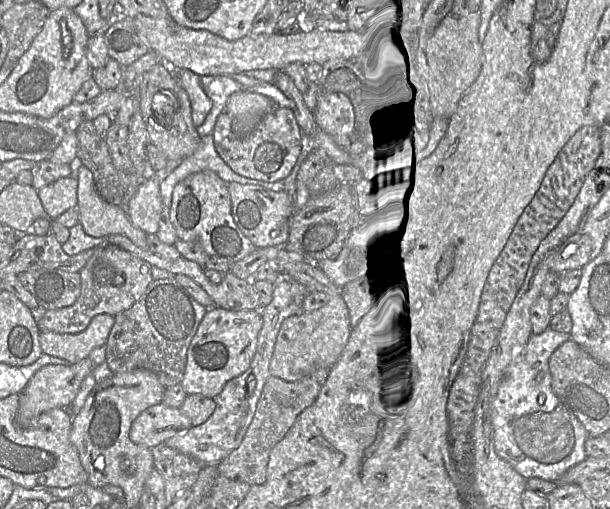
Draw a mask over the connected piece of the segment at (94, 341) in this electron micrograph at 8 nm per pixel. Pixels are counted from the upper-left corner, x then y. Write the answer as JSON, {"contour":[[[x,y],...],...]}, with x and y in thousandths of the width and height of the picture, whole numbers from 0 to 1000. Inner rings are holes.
{"contour":[[[169,615],[154,621],[143,644],[130,654],[67,652],[69,690],[113,713],[128,711],[146,701],[154,686],[174,678],[187,635],[187,619]]]}

